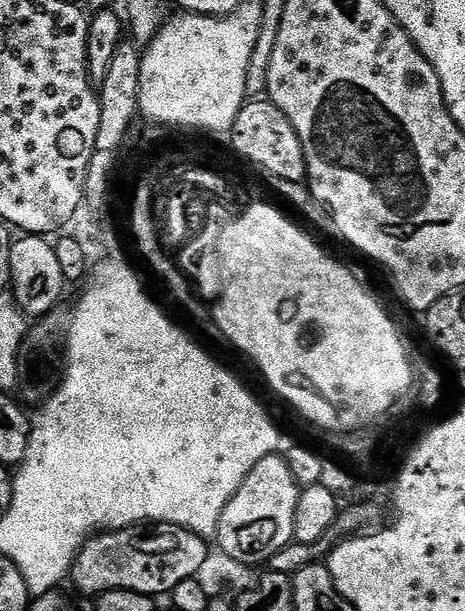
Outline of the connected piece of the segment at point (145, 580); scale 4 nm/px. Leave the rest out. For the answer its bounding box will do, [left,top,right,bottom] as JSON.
[70,523,209,595]

